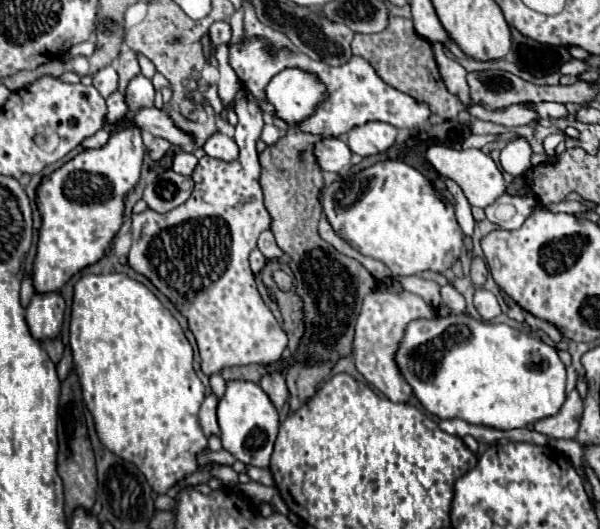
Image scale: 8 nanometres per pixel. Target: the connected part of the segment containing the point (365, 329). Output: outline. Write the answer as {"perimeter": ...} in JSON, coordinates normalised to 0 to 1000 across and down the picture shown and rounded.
{"perimeter":[[[625,548],[605,567],[602,594],[592,612],[592,662],[588,677],[595,688],[595,699],[608,711],[615,726],[622,726],[628,737],[635,737],[652,760],[678,760],[685,752],[685,733],[665,707],[665,696],[658,688],[658,665],[665,654],[665,643],[672,639],[675,616],[692,605],[692,601],[722,601],[725,590],[722,582],[698,563],[695,556],[685,552],[668,552],[655,556],[645,548]]]}

